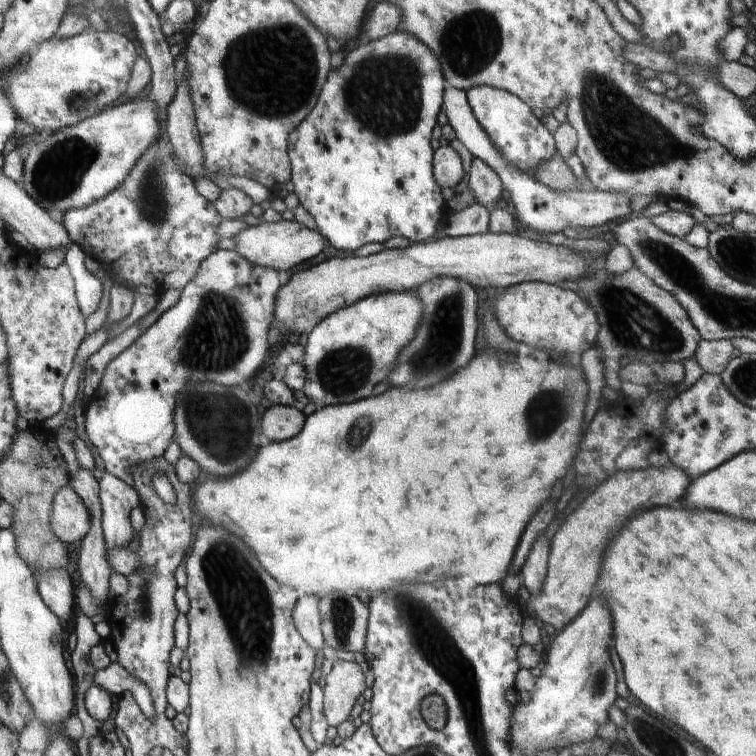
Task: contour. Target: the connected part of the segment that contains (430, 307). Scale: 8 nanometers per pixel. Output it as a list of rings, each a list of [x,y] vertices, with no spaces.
[[[442,276],[419,286],[418,295],[424,306],[421,326],[414,340],[402,350],[398,370],[390,374],[392,386],[406,386],[408,390],[432,388],[466,366],[474,358],[474,340],[479,329],[476,328],[476,292],[470,282]]]

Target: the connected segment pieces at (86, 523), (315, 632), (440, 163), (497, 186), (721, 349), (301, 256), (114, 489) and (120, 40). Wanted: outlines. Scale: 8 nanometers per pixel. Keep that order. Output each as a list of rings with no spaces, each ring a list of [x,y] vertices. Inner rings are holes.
[[[75,488],[62,489],[54,502],[53,527],[58,538],[74,544],[86,538],[93,525],[93,514]]]
[[[306,594],[298,601],[293,610],[293,620],[297,629],[304,636],[313,650],[322,651],[324,648],[324,636],[321,631],[321,618],[318,601],[320,598],[314,594]]]
[[[449,142],[438,144],[434,162],[434,178],[444,188],[453,188],[464,178],[464,166],[460,154],[449,145]]]
[[[472,159],[468,173],[468,190],[474,194],[474,200],[486,210],[493,211],[495,205],[502,198],[503,186],[497,171],[492,170],[486,162]]]
[[[701,339],[694,359],[704,373],[721,375],[726,365],[734,357],[734,346],[729,340],[707,341]]]
[[[262,221],[257,226],[244,228],[234,237],[234,251],[248,259],[256,266],[274,268],[274,270],[292,270],[294,266],[318,256],[324,248],[324,238],[318,230],[310,230],[298,221],[285,221],[269,223]]]
[[[106,471],[100,484],[108,550],[112,552],[116,548],[130,548],[130,543],[138,536],[132,526],[132,512],[141,507],[142,498],[136,488],[111,472]]]
[[[92,28],[72,38],[60,40],[55,37],[47,40],[38,52],[31,54],[25,65],[18,62],[2,76],[2,88],[12,98],[18,120],[41,131],[52,130],[55,133],[106,111],[120,96],[126,96],[138,60],[140,60],[138,48],[126,34],[112,32],[109,29],[100,32]]]

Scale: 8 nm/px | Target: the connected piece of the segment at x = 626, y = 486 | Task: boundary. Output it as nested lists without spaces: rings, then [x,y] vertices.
[[[672,463],[664,468],[650,466],[646,470],[626,470],[614,474],[610,482],[602,482],[602,486],[598,486],[572,514],[568,514],[566,522],[552,538],[542,590],[538,596],[530,596],[530,606],[537,621],[544,625],[551,624],[559,632],[576,620],[576,616],[588,608],[594,584],[598,582],[604,548],[616,528],[622,526],[624,518],[650,506],[670,506],[685,496],[690,484],[692,479],[689,475]]]

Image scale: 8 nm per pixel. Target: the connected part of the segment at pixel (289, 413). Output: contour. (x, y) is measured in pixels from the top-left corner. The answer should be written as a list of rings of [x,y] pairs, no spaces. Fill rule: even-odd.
[[[270,406],[262,417],[263,435],[269,442],[289,441],[305,428],[306,418],[301,406]]]

